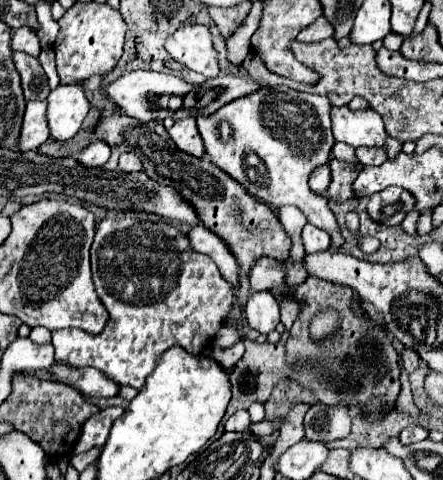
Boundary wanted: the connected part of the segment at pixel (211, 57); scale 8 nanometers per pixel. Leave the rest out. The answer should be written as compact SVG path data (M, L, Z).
M186 24L178 28L168 40L166 50L182 66L204 74L206 78L216 78L220 72L218 52L212 44L212 32L202 24Z

